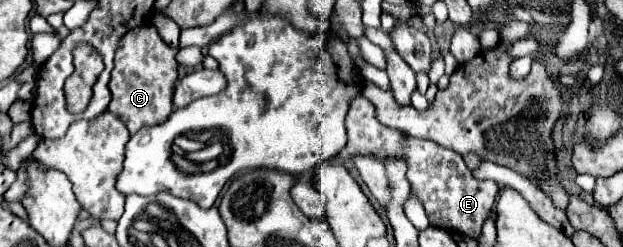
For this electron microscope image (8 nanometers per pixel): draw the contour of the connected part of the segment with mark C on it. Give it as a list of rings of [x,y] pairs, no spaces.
[[[152,23],[130,29],[120,39],[110,79],[110,91],[114,97],[108,111],[114,113],[130,133],[136,133],[144,125],[156,125],[172,113],[172,85],[178,79],[176,53],[178,49],[164,45]]]

